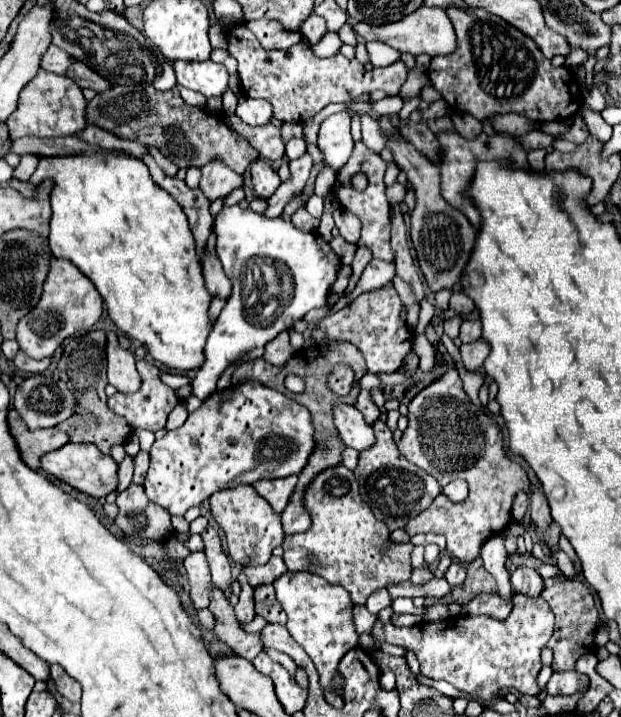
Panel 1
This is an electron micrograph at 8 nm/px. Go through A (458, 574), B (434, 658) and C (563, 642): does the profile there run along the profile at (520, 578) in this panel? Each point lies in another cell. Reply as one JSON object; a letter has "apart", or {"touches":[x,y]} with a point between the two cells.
{"A":"apart","B":{"touches":[527,594]},"C":{"touches":[543,586]}}

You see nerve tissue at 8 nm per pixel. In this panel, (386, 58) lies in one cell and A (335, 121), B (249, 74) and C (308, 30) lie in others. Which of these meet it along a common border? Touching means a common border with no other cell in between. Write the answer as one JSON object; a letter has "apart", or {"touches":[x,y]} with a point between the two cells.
{"A":"apart","B":{"touches":[388,65]},"C":"apart"}

